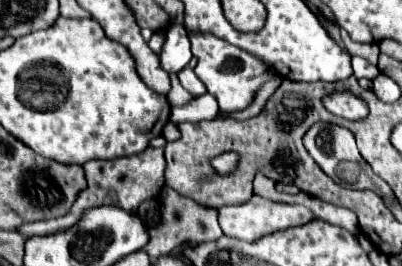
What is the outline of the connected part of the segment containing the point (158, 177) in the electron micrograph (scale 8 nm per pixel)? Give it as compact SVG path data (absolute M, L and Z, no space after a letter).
M146 148L140 154L126 156L126 158L116 158L116 160L106 160L106 162L94 160L94 162L86 162L84 170L86 170L86 182L88 182L88 186L86 186L86 190L82 190L82 194L78 194L76 208L70 208L70 212L66 216L62 216L62 218L28 222L18 232L22 236L36 236L36 234L52 232L56 228L72 226L74 222L78 222L78 218L82 216L82 212L86 208L92 208L92 206L116 204L116 206L122 206L122 208L132 210L132 212L138 210L138 206L144 200L156 198L156 194L164 186L164 150L162 148Z

